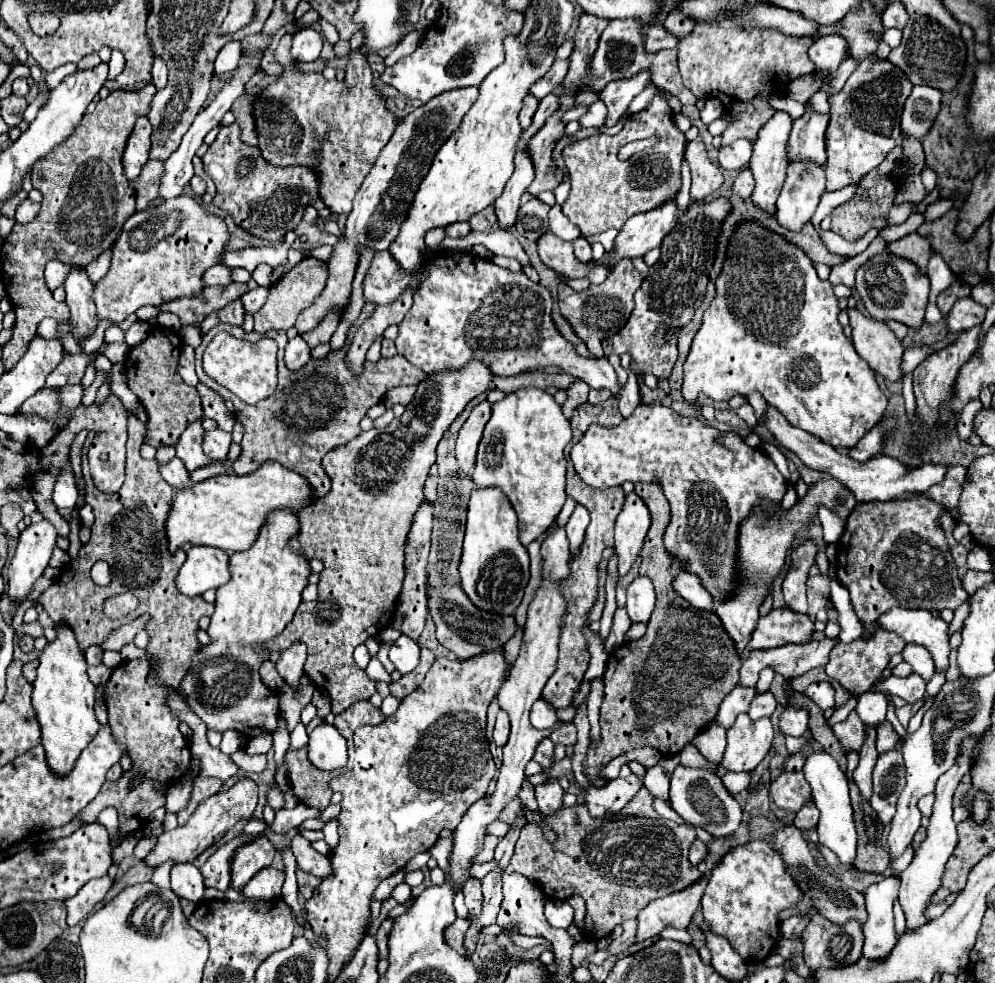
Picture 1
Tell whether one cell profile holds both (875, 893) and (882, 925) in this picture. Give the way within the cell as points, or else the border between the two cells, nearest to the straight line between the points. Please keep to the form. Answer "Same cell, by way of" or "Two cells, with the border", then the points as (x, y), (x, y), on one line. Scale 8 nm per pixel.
Same cell, by way of (882, 912)

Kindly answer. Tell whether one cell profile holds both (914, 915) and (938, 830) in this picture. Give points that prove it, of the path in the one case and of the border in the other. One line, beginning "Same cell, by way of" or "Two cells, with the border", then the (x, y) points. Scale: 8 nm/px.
Same cell, by way of (924, 873)

